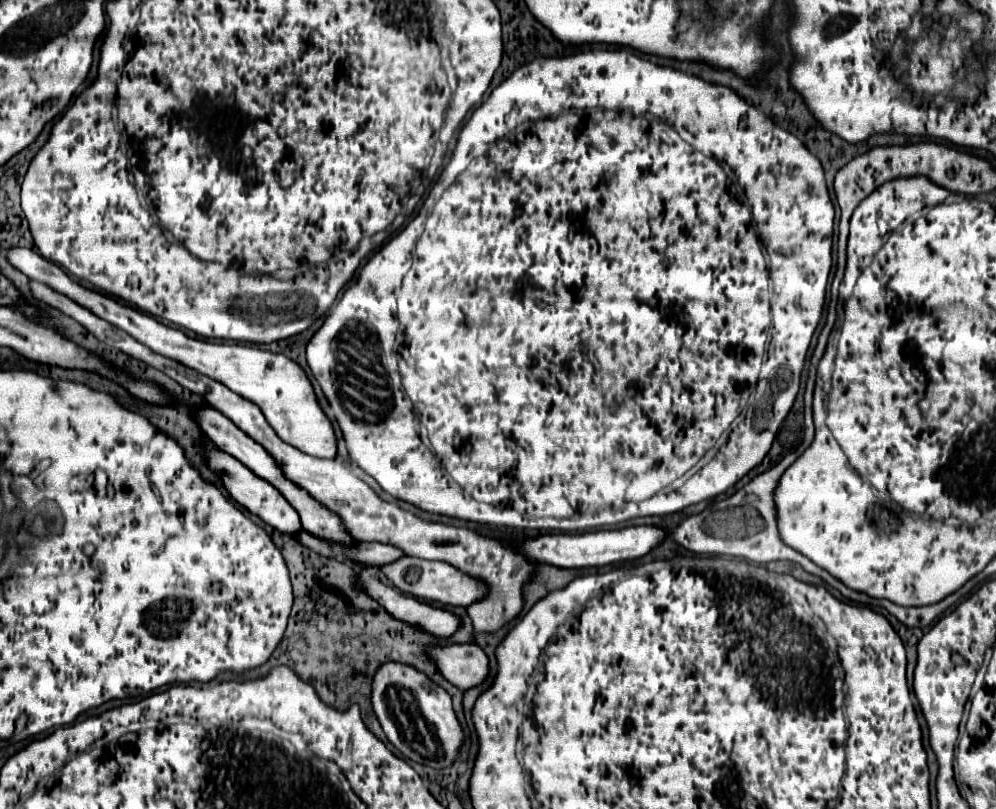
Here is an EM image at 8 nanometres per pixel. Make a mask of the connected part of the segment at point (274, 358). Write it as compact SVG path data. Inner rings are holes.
M12 248L6 252L6 256L8 256L10 264L16 266L20 272L24 272L30 280L50 284L54 290L70 296L72 300L78 300L78 304L82 304L84 308L90 308L90 312L94 312L102 320L114 324L116 328L122 328L132 338L136 338L138 342L142 342L144 346L154 350L156 354L172 358L188 368L194 368L196 372L222 382L238 396L254 402L262 410L264 418L274 428L274 432L286 444L290 444L290 446L298 448L300 452L306 452L308 456L314 456L314 458L334 460L338 456L334 426L328 420L328 416L324 414L324 410L320 408L310 378L296 362L292 362L284 354L272 354L272 352L264 352L260 348L248 348L248 346L238 346L238 344L228 346L228 344L212 344L212 342L204 342L198 338L188 338L182 330L168 328L148 314L142 314L142 312L130 308L106 294L100 294L100 292L80 286L60 266L42 258L34 250Z

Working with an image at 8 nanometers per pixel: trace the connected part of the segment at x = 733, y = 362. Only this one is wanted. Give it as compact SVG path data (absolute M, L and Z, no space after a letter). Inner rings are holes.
M598 48L598 50L584 50L584 52L578 52L578 54L572 54L572 56L566 56L566 58L536 58L536 60L534 60L534 62L530 62L530 64L526 64L526 66L522 66L522 68L518 68L518 70L516 70L516 72L514 72L514 74L512 74L512 76L510 76L510 78L506 78L506 80L504 80L504 82L502 82L502 84L500 84L500 86L498 86L498 88L494 88L494 90L492 90L492 94L490 94L490 96L488 96L488 98L486 98L486 100L484 100L484 102L482 102L482 106L478 106L478 108L476 108L476 110L474 110L474 114L472 114L472 118L470 118L470 120L468 120L468 124L466 124L466 126L464 126L464 128L462 128L462 132L460 132L460 136L458 136L458 144L456 144L456 148L454 148L454 152L452 152L452 158L450 158L450 160L448 160L448 162L446 162L446 166L444 166L444 170L442 170L442 174L440 174L440 180L438 180L438 182L436 182L436 186L434 186L434 188L432 188L432 194L430 194L430 196L432 196L432 198L430 198L430 200L426 200L426 202L424 202L424 206L422 206L422 210L420 210L420 214L418 214L418 216L416 216L416 218L414 218L414 220L412 220L412 222L410 222L410 224L408 224L408 226L406 226L406 228L404 228L404 230L402 230L402 232L400 232L400 234L398 234L398 236L396 236L396 238L394 238L394 240L390 240L390 242L388 242L388 244L386 244L386 246L384 246L384 248L382 248L382 250L378 250L378 252L376 252L376 254L374 254L374 256L372 256L372 258L370 258L370 260L368 260L368 264L366 264L366 266L364 266L364 268L362 268L362 270L360 270L360 274L358 274L358 280L356 280L356 282L352 282L352 284L348 284L348 288L346 288L346 290L344 290L344 296L342 296L342 300L340 300L340 302L338 302L338 304L334 304L334 306L332 306L332 310L330 310L330 312L328 312L328 318L326 318L326 322L324 322L324 326L322 326L322 328L320 328L320 330L318 330L318 332L316 332L316 334L314 334L314 336L312 336L312 340L310 340L310 344L308 344L308 350L306 350L306 358L308 358L308 366L310 366L310 368L312 368L312 374L314 374L314 378L316 378L316 380L318 380L318 384L320 384L320 386L322 386L322 390L324 390L324 396L326 396L326 400L328 400L328 402L330 402L330 406L332 406L332 410L334 410L334 414L336 414L336 420L338 420L338 424L340 424L340 428L342 428L342 434L344 434L344 440L346 440L346 446L348 446L348 452L350 452L350 458L352 458L352 462L356 462L356 464L358 464L358 466L360 466L360 468L362 468L362 470L364 470L364 472L366 472L366 474L370 474L370 476L372 476L372 478L374 478L374 480L376 480L376 482L378 482L378 484L380 484L380 486L382 486L382 488L384 488L384 490L386 490L386 492L388 492L388 494L392 494L392 496L394 496L394 498L400 498L400 500L404 500L404 502L410 502L410 504L414 504L414 506L418 506L418 508L422 508L422 510L426 510L426 512L434 512L434 514L442 514L442 516L452 516L452 518L462 518L462 520L472 520L472 522L482 522L482 524L496 524L496 526L505 526L505 527L511 527L511 528L532 528L532 530L562 530L562 532L582 532L582 531L586 531L586 530L591 530L591 529L593 529L593 528L598 528L598 527L603 527L603 526L611 526L611 525L615 525L615 524L619 524L619 523L622 523L622 522L626 522L626 521L628 521L628 520L632 520L632 519L634 519L634 518L640 518L640 517L647 517L647 516L662 516L662 515L667 515L667 514L672 514L672 513L675 513L675 512L678 512L678 510L682 510L682 508L686 508L686 506L690 506L690 504L698 504L698 502L704 502L704 500L710 500L710 498L716 498L716 496L718 496L718 494L722 494L722 492L726 492L726 490L730 490L730 488L732 488L732 486L734 486L734 484L736 484L736 482L738 482L738 480L740 480L740 478L744 478L744 476L746 476L746 474L748 474L748 472L750 472L750 470L752 470L752 468L754 468L754 466L758 466L758 464L760 464L760 462L762 462L762 458L764 458L764 456L766 456L766 454L768 454L768 450L770 450L770 446L772 446L772 440L774 440L774 434L776 434L776 432L778 432L778 428L780 428L780 424L782 424L782 420L784 420L784 418L786 418L786 414L788 414L788 412L790 412L790 408L792 408L792 404L794 404L794 398L796 398L796 394L798 394L798 388L800 388L800 372L802 372L802 366L804 366L804 360L806 360L806 352L808 352L808 348L810 348L810 340L812 340L812 334L814 334L814 330L816 330L816 326L818 326L818 322L820 322L820 316L822 316L822 306L824 306L824 304L822 304L822 292L824 292L824 296L826 296L826 282L828 282L828 274L830 274L830 266L832 266L832 232L834 232L834 206L832 206L832 202L830 202L830 196L828 196L828 188L826 188L826 182L824 182L824 170L822 170L822 164L820 164L820 160L818 160L818 158L816 158L816 156L814 156L814 154L812 154L812 152L808 152L808 148L806 148L806 146L804 146L804 144L802 144L802 142L800 142L800 140L798 140L798 138L796 138L796 136L792 136L792 134L788 134L788 132L784 132L784 130L782 130L782 128L778 128L778 126L776 126L776 124L774 124L774 122L772 122L772 120L770 120L770 118L766 118L766 116L764 116L764 114L762 114L762 112L760 112L760 110L758 110L758 108L754 108L754 106L750 106L750 104L746 104L746 102L744 102L744 100L742 100L742 98L740 98L740 96L738 96L738 94L736 94L736 92L734 92L734 90L730 90L730 88L726 88L726 86L716 86L716 84L708 84L708 82L704 82L704 80L700 80L700 78L696 78L696 76L690 76L690 74L684 74L684 72L680 72L680 70L672 70L672 68L666 68L666 66L656 66L656 64L652 64L652 62L648 62L648 60L642 60L642 58L640 58L640 56L636 56L636 54L630 54L630 52L626 52L626 50L614 50L614 52L612 52L612 50L600 50L600 48ZM752 220L754 220L754 222L756 222L756 226L758 226L758 236L760 236L760 240L762 240L762 246L764 246L764 249L765 249L765 250L766 250L766 251L767 251L767 253L768 253L768 256L770 256L770 268L769 268L769 270L768 270L768 272L769 272L769 277L770 277L770 290L768 290L768 272L766 272L766 260L764 260L764 254L762 254L762 250L760 250L760 248L758 248L758 246L756 246L756 248L754 248L754 240L752 240L752 236L754 236L754 228L752 228ZM744 408L746 408L746 418L744 418L744 420L742 420L742 422L738 422L738 424L736 424L736 428L734 428L734 430L732 430L732 432L730 432L730 436L728 436L728 440L726 440L726 442L724 442L724 444L722 444L722 446L720 446L720 450L718 450L718 452L716 452L716 456L714 456L714 458L712 458L712 460L710 460L710 462L706 462L706 464L704 464L704 468L700 468L700 470L698 470L698 472L696 472L696 474L694 474L694 476L690 476L690 478L688 478L688 480L686 480L686 482L684 482L684 484L682 484L682 486L680 486L680 488L676 488L676 490L670 490L670 484L672 484L672 482L674 482L674 480L678 480L678 478L682 478L682 476L684 476L684 474L686 474L686 472L688 472L688 470L690 470L690 468L694 468L694 466L696 466L696 464L698 464L698 460L700 460L700 458L702 458L702 456L704 456L704 454L706 454L706 452L708 452L708 450L710 450L710 448L714 448L714 444L716 444L716 440L718 440L718 438L720 438L720 436L722 436L722 434L724 434L724 432L726 432L726 430L728 430L728 426L730 426L730 424L732 424L732 422L734 422L734 420L736 420L736 418L738 418L738 416L740 416L740 414L742 414L742 410L744 410Z

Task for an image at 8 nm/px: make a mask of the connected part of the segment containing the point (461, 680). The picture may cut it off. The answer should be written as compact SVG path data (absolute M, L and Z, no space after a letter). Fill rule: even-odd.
M478 644L436 646L430 648L428 654L436 662L442 676L460 690L480 686L488 678L490 660Z

